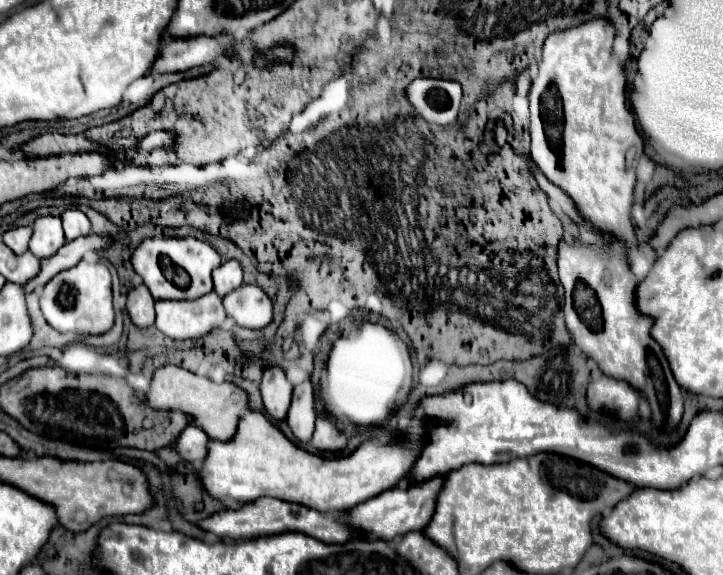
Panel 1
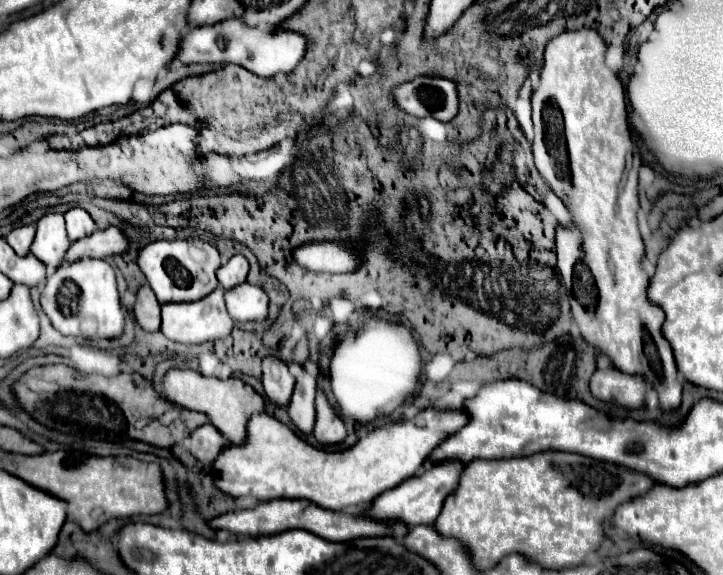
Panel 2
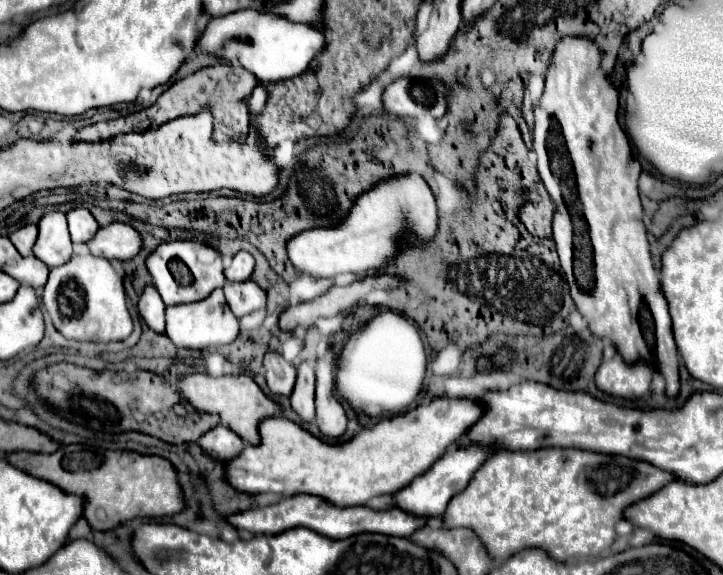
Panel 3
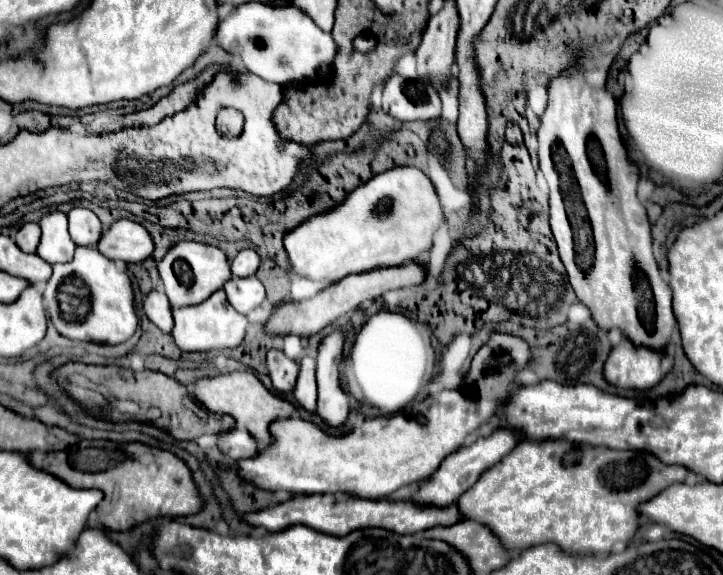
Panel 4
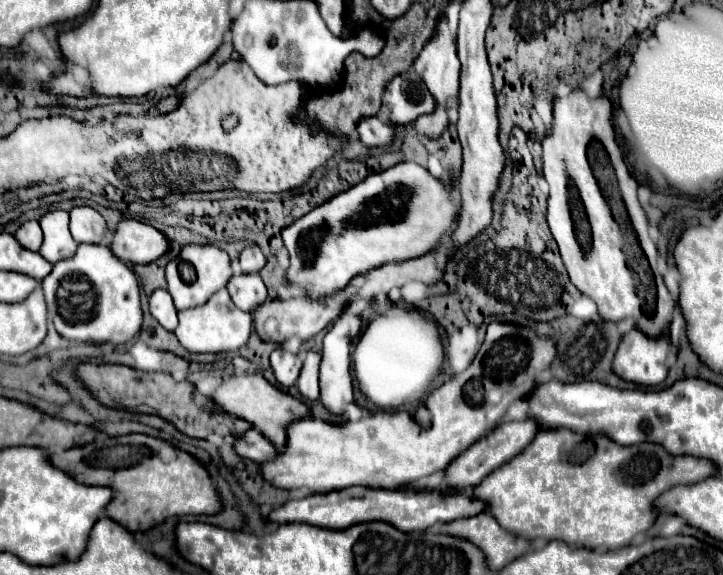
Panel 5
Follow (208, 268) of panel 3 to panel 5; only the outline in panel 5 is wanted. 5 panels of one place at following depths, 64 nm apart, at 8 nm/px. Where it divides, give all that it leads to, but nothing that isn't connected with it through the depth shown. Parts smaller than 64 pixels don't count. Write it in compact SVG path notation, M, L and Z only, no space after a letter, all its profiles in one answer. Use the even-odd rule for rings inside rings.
M198 244L184 246L180 256L166 266L168 292L172 294L178 310L186 310L186 308L204 304L212 294L216 294L220 288L224 288L228 284L230 276L232 276L230 258L224 250L220 250L216 246L198 246Z

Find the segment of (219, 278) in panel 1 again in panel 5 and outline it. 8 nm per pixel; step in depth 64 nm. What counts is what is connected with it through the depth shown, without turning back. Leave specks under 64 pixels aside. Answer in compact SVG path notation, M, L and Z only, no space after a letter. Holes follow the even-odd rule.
M250 244L240 254L240 266L242 272L260 272L266 266L266 256L258 244Z

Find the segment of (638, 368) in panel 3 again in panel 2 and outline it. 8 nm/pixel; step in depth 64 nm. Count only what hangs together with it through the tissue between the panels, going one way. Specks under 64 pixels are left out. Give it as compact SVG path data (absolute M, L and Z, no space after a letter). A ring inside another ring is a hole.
M610 364L592 374L590 390L600 400L612 400L626 408L638 408L644 400L646 380L644 376L618 372L618 368Z

